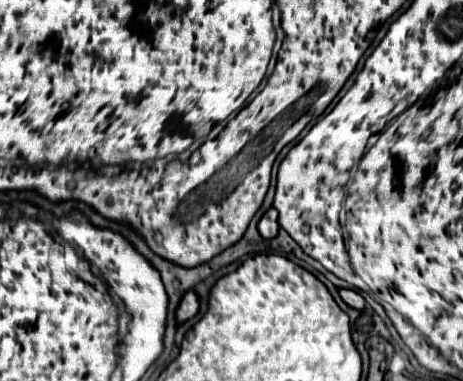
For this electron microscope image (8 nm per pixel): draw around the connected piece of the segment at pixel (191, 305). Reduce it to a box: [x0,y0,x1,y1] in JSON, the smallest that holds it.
[175,292,199,324]

